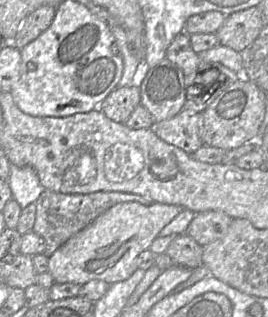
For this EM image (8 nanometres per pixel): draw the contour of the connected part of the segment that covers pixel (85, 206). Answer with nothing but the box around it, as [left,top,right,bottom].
[32,189,154,257]

